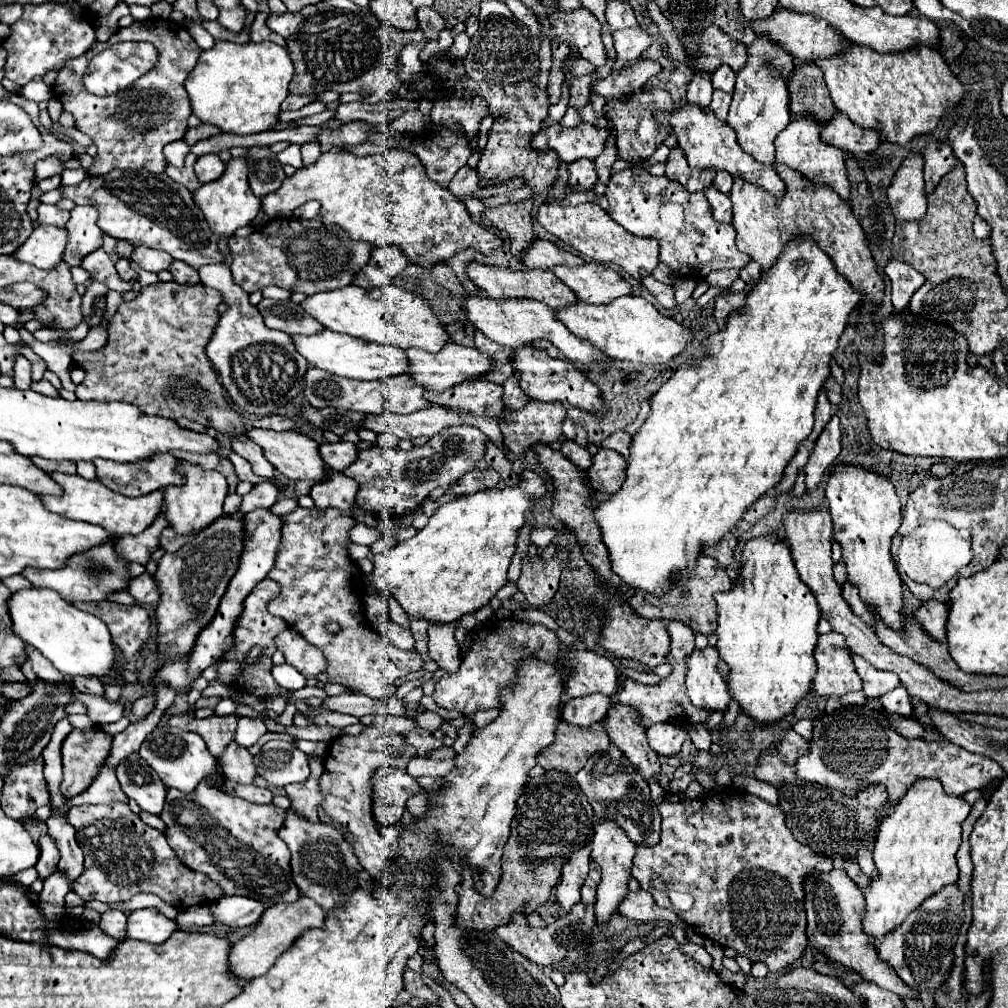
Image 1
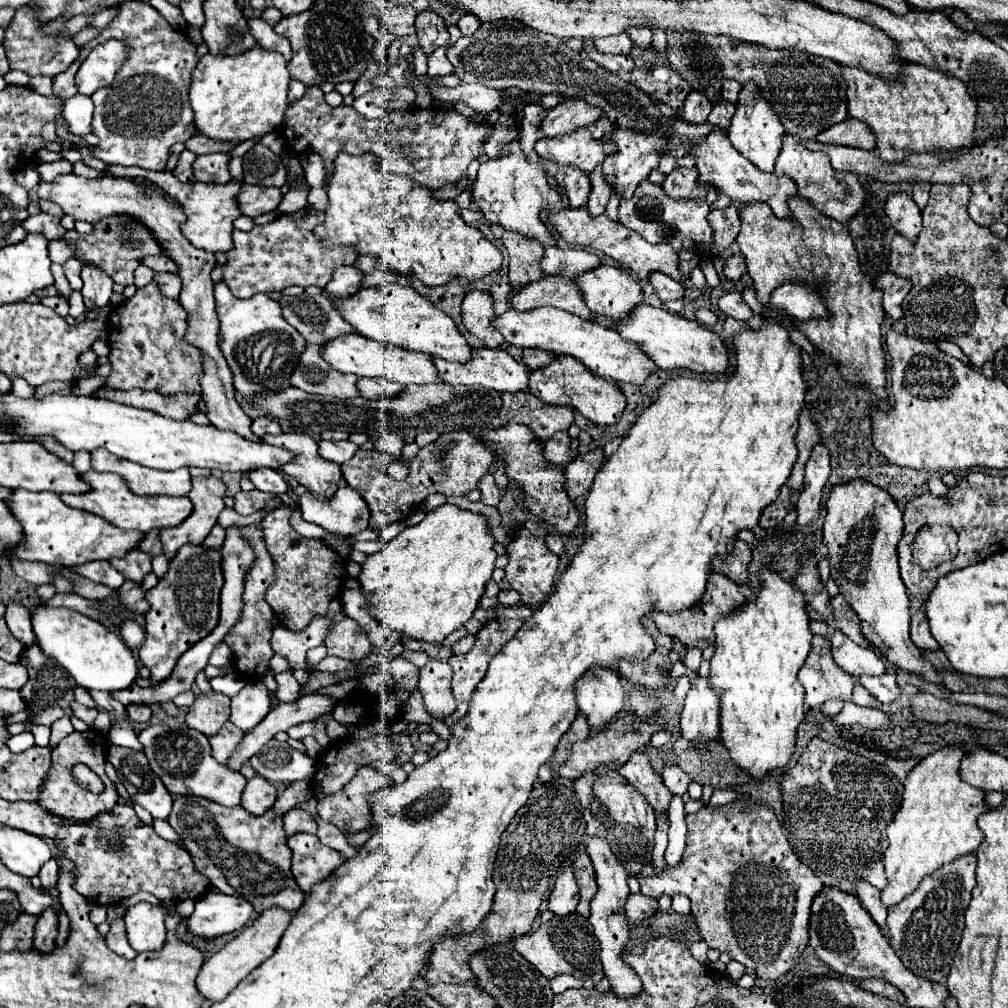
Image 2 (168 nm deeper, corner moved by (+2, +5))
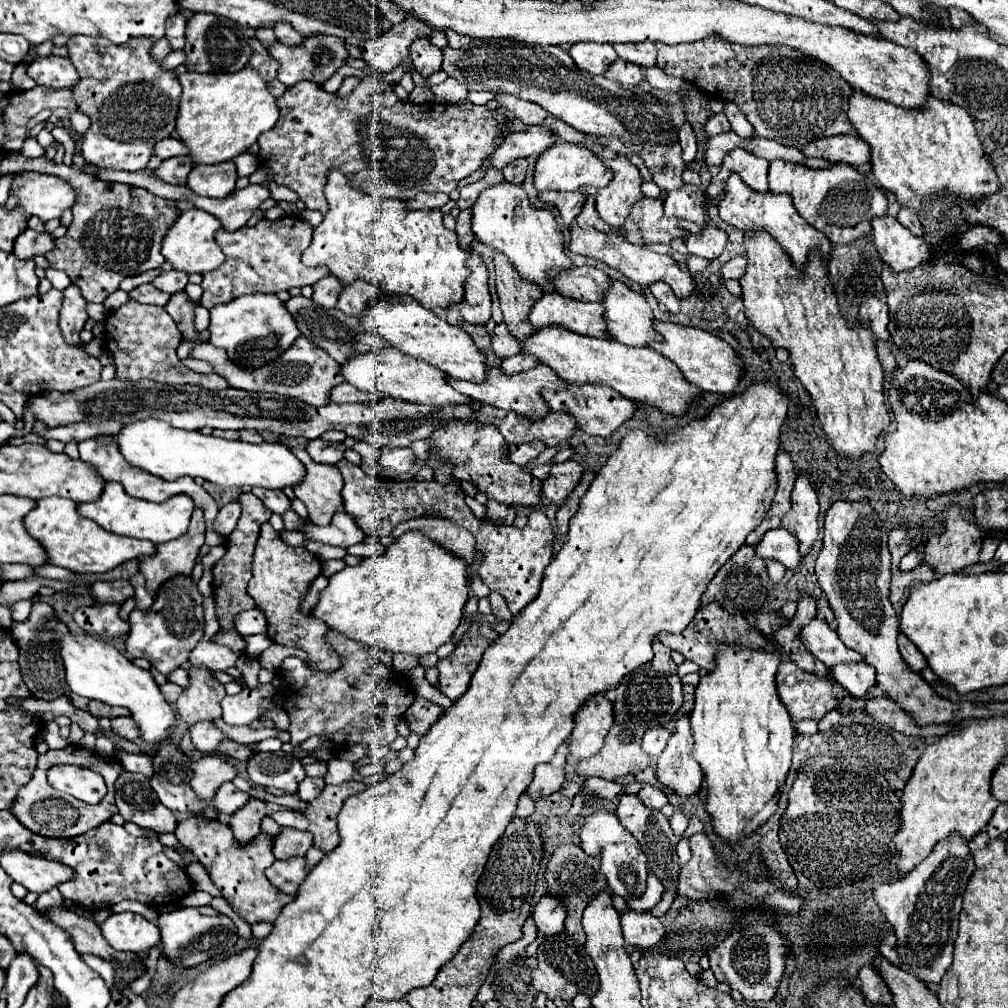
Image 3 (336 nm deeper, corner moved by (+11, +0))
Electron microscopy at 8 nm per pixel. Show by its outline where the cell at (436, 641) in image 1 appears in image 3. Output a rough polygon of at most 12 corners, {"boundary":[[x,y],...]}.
{"boundary":[[420,696],[404,712],[412,732],[424,736],[442,714]]}

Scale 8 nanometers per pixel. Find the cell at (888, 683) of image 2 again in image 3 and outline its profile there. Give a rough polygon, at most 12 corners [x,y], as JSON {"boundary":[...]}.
{"boundary":[[864,662],[830,668],[834,682],[856,698],[876,686],[876,672]]}

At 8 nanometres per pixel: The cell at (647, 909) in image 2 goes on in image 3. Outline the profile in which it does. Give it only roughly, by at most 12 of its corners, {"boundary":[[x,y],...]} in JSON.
{"boundary":[[648,912],[620,916],[624,940],[652,948],[664,926]]}

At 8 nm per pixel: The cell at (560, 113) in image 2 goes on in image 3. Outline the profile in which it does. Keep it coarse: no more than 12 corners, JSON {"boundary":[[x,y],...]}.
{"boundary":[[542,124],[512,132],[482,164],[502,170],[518,158],[542,154],[554,132]]}

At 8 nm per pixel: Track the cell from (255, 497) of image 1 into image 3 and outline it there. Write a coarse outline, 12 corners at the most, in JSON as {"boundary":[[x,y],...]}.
{"boundary":[[240,504],[220,508],[214,530],[228,536],[240,518]]}

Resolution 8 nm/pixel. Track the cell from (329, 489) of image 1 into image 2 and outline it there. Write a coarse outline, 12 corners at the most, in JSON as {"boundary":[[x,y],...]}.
{"boundary":[[349,485],[325,501],[305,493],[305,521],[345,537],[369,527],[369,509]]}

